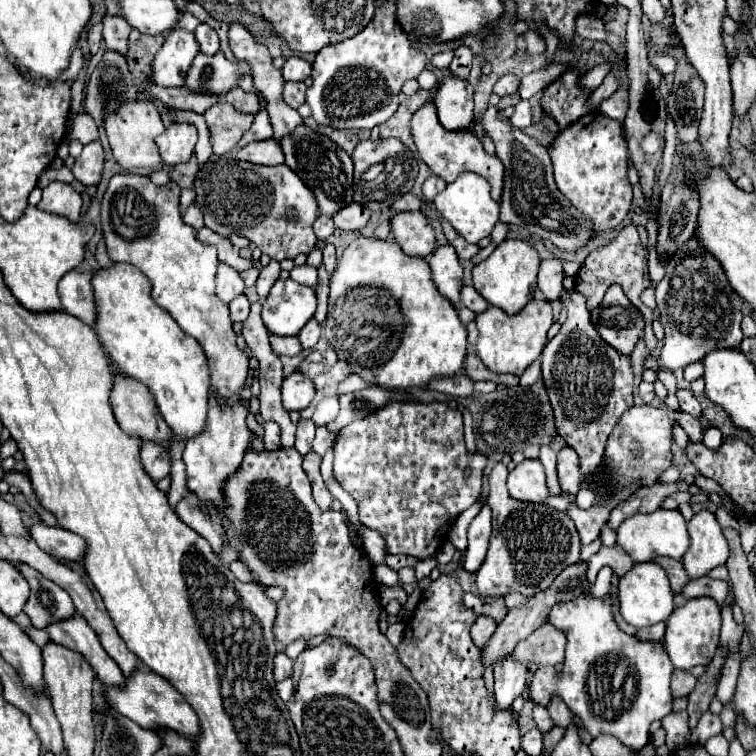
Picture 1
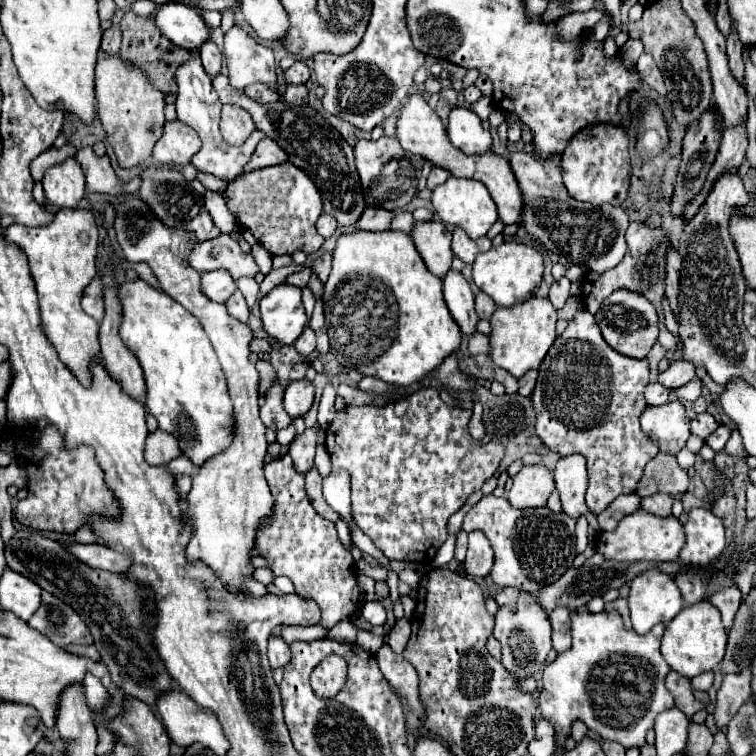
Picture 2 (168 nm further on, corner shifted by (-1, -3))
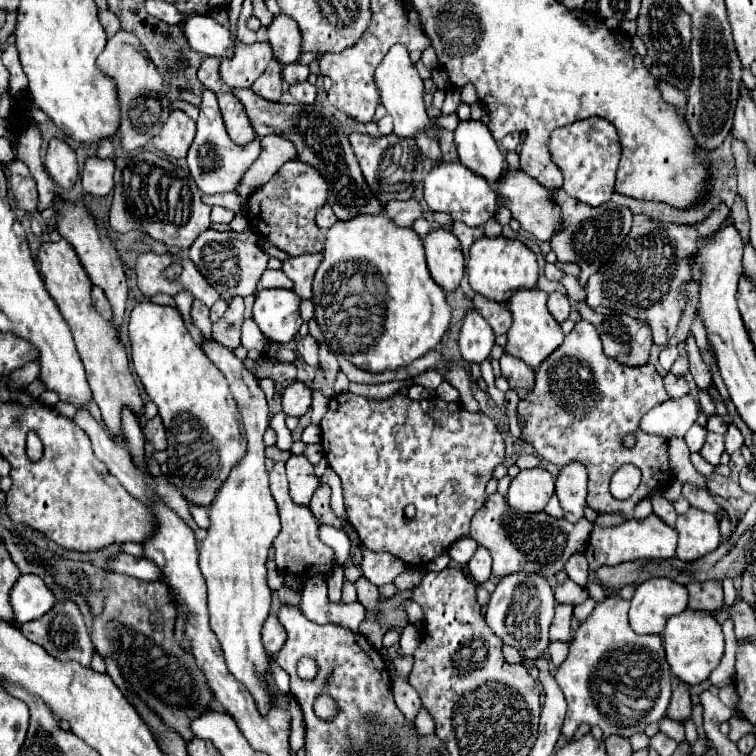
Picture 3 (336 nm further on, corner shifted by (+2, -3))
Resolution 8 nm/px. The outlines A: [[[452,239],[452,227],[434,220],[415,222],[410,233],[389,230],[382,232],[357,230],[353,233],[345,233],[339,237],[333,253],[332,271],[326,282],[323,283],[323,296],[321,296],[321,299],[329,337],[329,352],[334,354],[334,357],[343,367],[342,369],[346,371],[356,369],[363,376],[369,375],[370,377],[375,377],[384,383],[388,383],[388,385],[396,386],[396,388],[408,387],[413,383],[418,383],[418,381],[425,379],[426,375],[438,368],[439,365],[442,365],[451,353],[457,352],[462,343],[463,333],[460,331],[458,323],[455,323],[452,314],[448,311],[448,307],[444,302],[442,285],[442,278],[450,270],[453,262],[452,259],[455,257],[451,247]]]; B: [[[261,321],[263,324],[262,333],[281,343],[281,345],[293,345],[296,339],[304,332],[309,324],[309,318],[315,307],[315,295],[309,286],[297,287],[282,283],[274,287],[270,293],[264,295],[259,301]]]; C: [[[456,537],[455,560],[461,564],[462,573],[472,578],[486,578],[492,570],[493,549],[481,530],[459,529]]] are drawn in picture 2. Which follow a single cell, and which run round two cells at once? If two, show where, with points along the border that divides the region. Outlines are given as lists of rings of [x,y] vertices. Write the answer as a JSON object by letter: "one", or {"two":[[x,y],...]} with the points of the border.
{"A":{"two":[[409,233],[409,237],[425,265],[441,278]]},"B":{"two":[[301,288],[301,299],[308,318]]},"C":{"two":[[469,531],[466,551],[461,563]]}}

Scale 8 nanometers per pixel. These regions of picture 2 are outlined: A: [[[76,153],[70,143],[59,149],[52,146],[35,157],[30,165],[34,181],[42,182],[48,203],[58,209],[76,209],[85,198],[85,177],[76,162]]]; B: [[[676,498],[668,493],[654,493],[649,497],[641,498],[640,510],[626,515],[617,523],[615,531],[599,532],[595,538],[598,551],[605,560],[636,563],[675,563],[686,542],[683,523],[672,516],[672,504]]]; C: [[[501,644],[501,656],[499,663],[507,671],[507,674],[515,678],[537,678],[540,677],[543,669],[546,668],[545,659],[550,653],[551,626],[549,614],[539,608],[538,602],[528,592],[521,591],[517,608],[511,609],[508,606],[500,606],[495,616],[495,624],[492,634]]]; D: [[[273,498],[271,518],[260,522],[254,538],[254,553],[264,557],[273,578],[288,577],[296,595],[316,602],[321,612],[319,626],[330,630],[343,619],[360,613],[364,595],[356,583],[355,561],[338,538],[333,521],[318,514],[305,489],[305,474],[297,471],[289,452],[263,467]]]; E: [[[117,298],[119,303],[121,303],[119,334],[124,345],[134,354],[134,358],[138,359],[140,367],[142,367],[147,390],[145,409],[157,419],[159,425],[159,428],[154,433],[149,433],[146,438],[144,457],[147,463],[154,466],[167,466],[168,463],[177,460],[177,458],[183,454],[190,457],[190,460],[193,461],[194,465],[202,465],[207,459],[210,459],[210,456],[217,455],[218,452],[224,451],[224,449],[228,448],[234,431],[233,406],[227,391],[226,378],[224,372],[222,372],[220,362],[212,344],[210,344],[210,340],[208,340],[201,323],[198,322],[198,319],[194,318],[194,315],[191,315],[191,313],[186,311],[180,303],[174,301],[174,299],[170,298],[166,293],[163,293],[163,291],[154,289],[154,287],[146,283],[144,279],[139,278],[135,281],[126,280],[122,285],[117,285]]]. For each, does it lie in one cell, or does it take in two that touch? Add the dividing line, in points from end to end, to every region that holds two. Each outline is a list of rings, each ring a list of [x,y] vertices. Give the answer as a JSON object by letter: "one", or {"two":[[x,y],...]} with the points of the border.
{"A":{"two":[[74,158],[66,158],[52,166],[43,175],[41,180]]},"B":{"two":[[640,510],[659,516],[671,515]]},"C":"one","D":"one","E":{"two":[[158,428],[168,432],[177,441],[182,453]]}}

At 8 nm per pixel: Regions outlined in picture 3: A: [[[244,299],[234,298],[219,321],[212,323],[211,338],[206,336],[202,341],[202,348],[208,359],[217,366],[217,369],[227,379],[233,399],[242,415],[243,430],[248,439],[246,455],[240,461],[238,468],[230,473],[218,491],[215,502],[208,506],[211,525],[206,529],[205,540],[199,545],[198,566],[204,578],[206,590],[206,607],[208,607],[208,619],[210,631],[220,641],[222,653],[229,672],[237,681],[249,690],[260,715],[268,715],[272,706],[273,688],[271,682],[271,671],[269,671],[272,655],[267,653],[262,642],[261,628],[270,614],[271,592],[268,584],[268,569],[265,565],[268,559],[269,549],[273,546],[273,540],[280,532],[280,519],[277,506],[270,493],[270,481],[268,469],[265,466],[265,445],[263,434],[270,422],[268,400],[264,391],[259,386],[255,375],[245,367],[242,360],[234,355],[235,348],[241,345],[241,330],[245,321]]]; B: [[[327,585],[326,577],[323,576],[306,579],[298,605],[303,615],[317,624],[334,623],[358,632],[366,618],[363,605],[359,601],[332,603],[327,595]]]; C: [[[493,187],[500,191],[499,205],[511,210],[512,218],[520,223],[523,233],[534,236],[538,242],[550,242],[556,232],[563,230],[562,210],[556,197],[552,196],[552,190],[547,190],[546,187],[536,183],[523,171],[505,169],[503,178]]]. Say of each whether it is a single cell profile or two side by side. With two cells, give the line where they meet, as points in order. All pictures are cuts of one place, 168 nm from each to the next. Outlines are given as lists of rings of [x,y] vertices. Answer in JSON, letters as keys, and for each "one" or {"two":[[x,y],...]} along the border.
{"A":{"two":[[211,338],[222,344],[233,351]]},"B":"one","C":"one"}

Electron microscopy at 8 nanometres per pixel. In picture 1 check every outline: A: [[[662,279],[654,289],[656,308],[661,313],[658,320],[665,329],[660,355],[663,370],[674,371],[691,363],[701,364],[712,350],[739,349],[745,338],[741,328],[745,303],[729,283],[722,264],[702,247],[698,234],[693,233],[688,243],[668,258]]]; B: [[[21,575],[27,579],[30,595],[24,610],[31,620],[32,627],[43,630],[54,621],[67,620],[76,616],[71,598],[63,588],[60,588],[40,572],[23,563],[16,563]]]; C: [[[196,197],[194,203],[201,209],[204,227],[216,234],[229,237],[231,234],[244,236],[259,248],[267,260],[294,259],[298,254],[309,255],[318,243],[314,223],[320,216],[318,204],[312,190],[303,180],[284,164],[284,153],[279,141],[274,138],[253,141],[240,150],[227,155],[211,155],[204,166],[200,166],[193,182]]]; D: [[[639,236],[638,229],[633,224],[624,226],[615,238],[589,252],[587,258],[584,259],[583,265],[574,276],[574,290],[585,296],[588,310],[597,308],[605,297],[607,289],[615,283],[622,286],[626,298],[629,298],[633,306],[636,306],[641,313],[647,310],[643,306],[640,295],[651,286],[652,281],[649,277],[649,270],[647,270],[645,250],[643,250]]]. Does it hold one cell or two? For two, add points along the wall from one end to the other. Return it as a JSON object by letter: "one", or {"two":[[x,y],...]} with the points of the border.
{"A":"one","B":"one","C":{"two":[[235,152],[234,154],[238,159],[257,164],[277,165],[283,163]]},"D":"one"}

